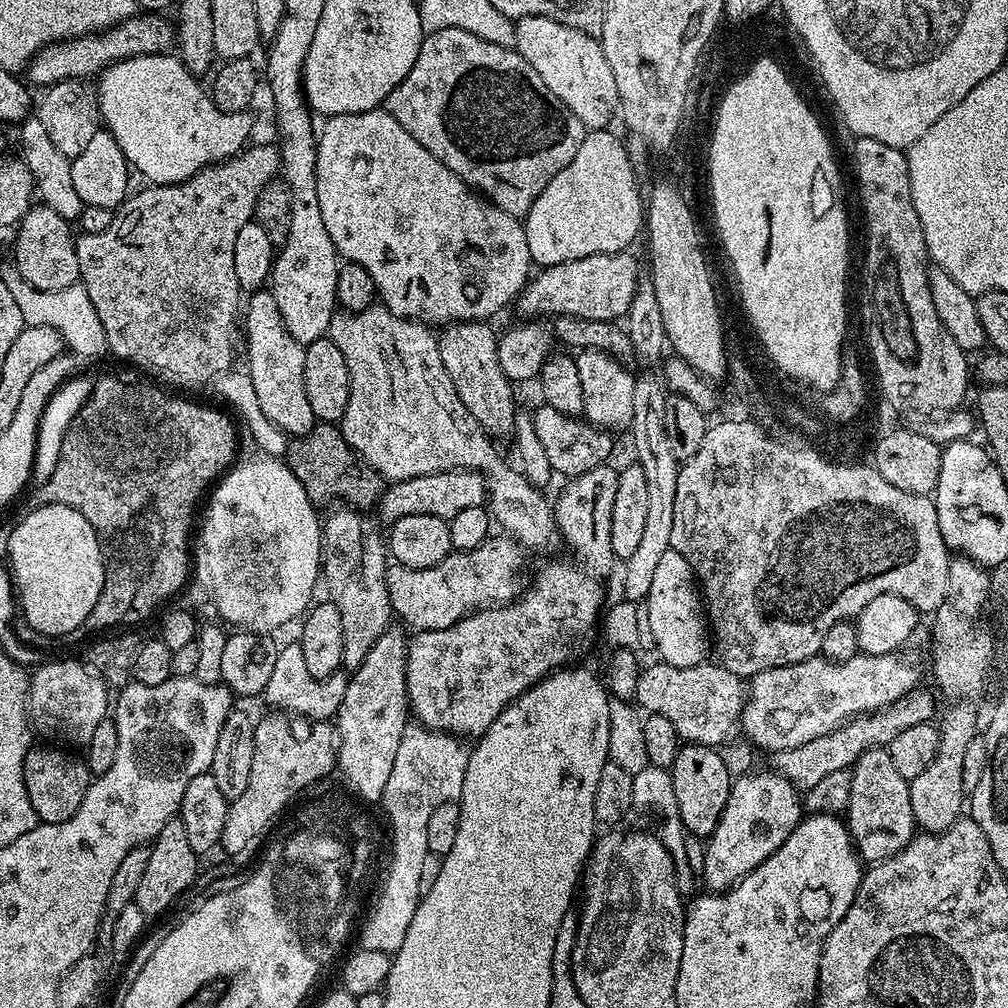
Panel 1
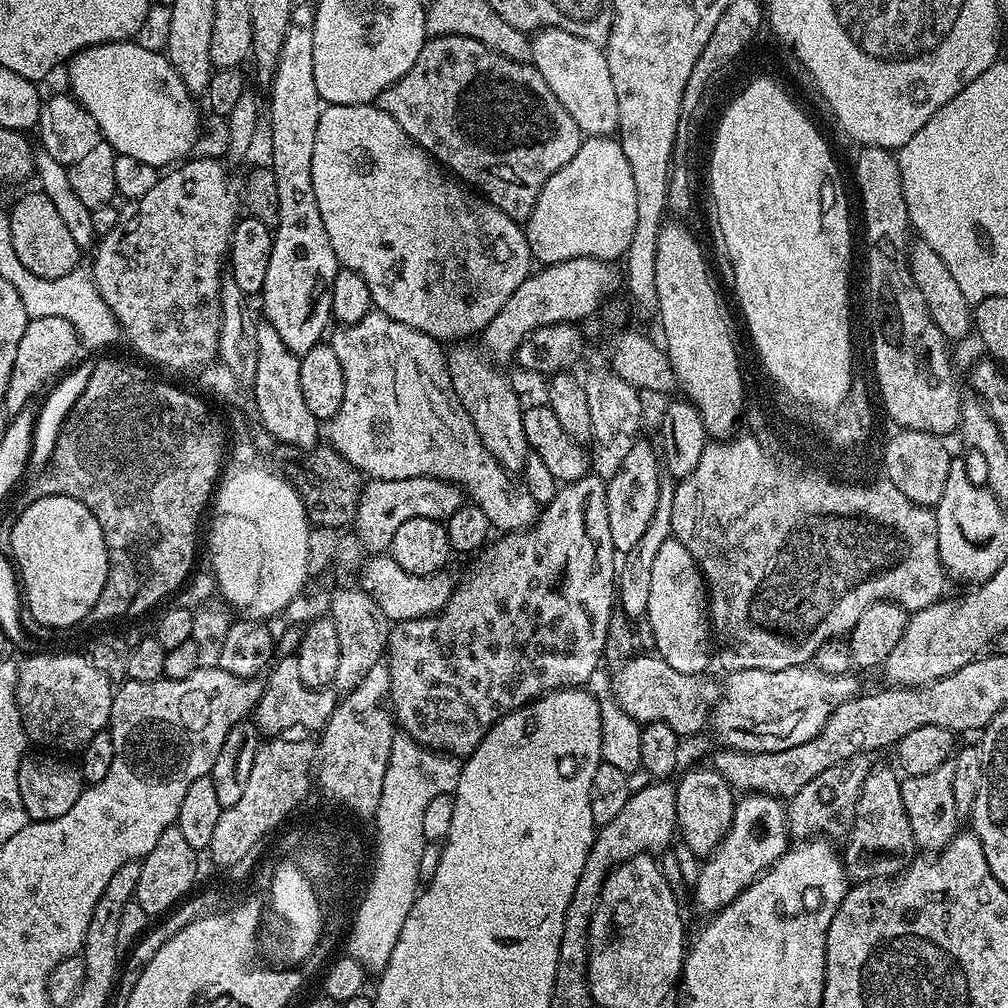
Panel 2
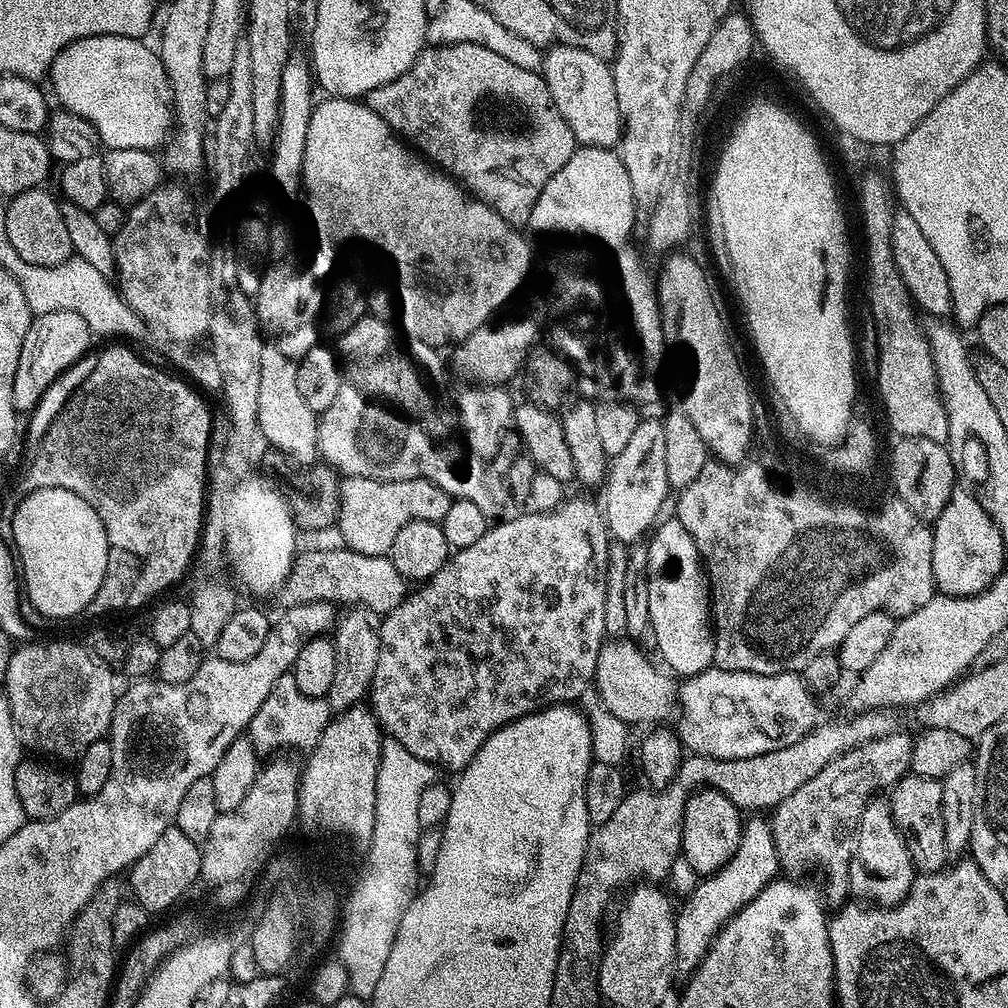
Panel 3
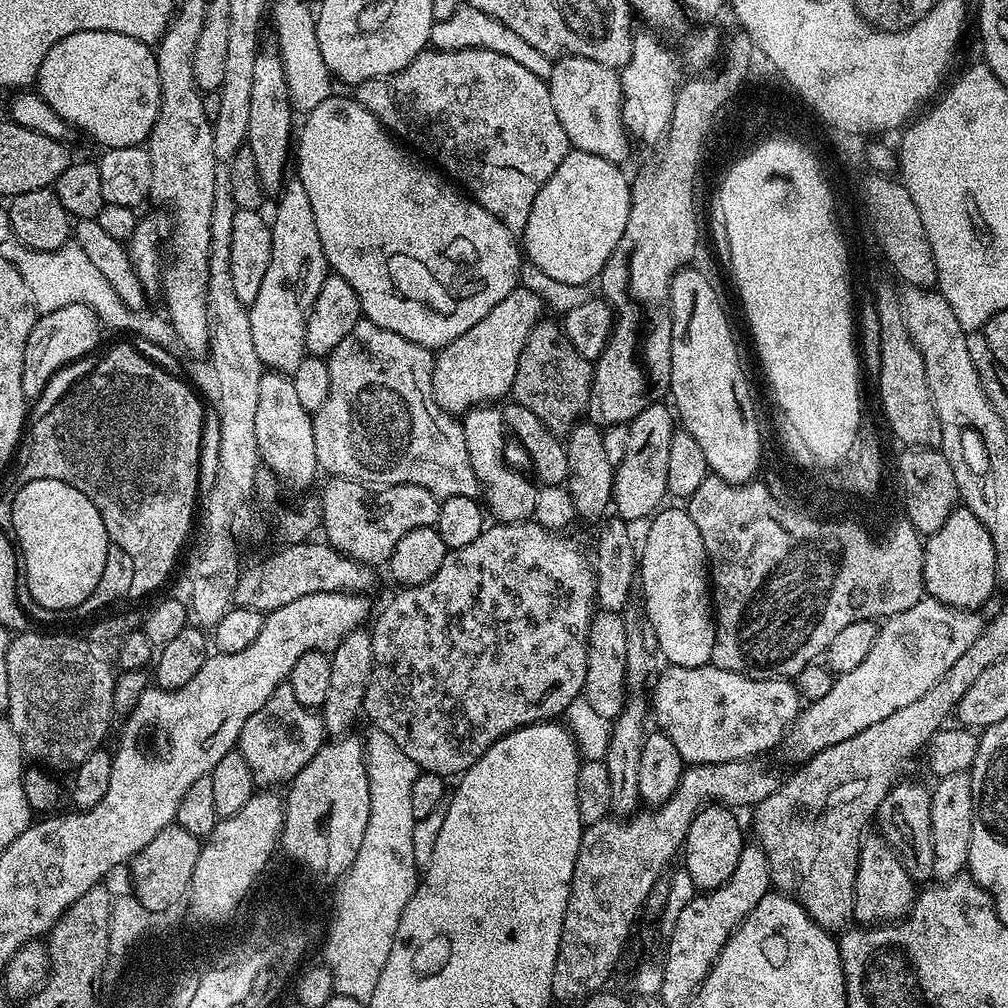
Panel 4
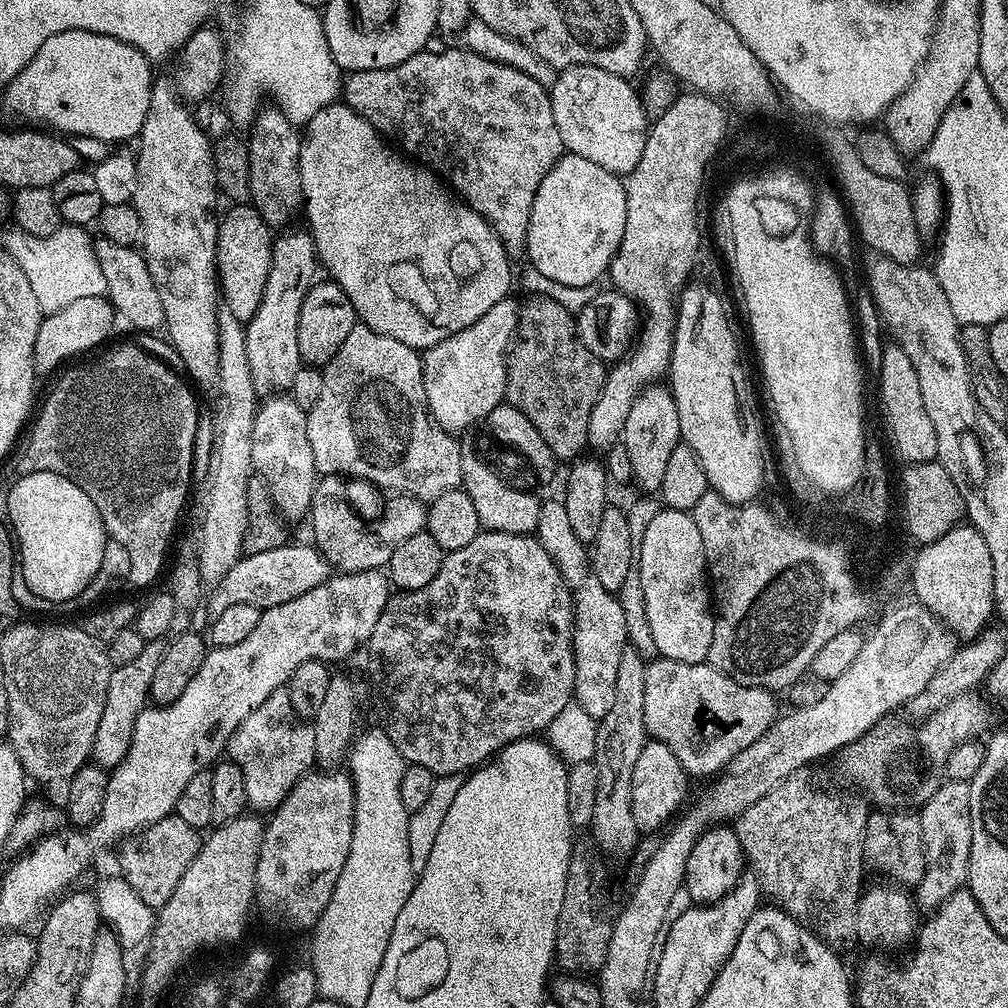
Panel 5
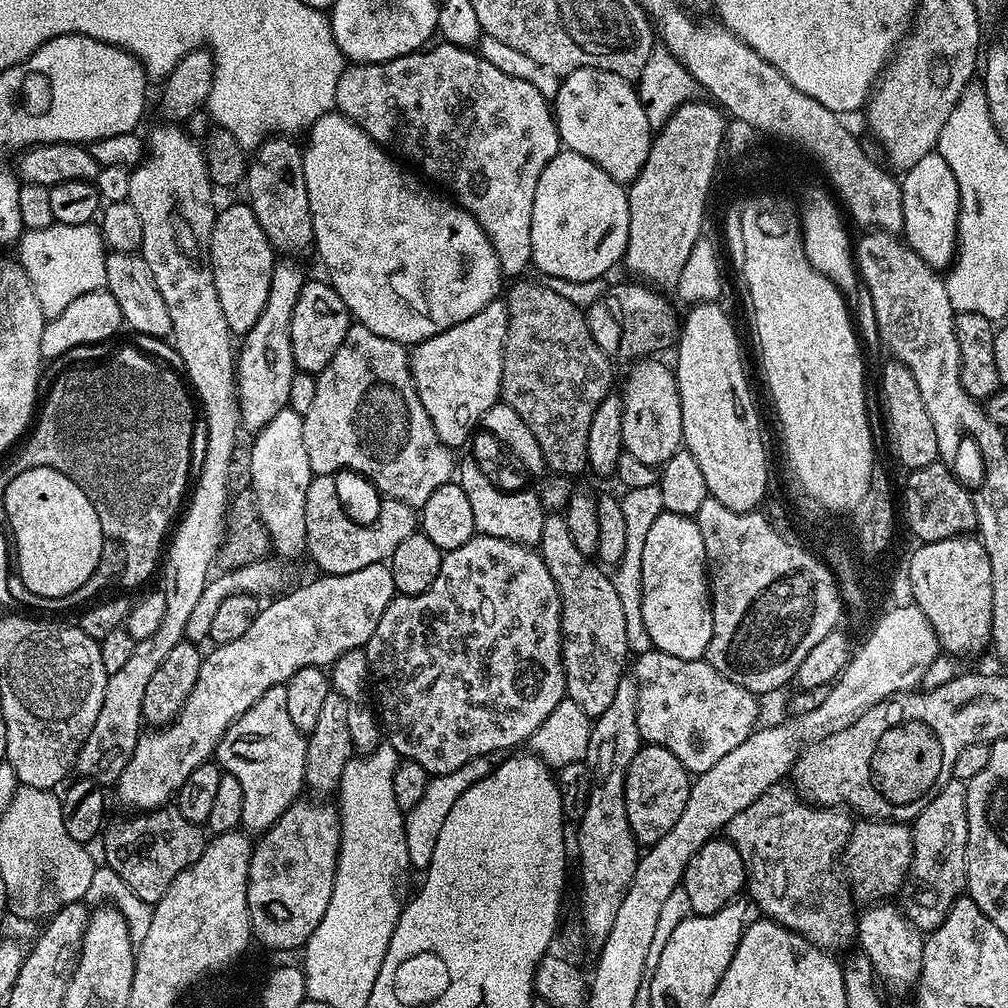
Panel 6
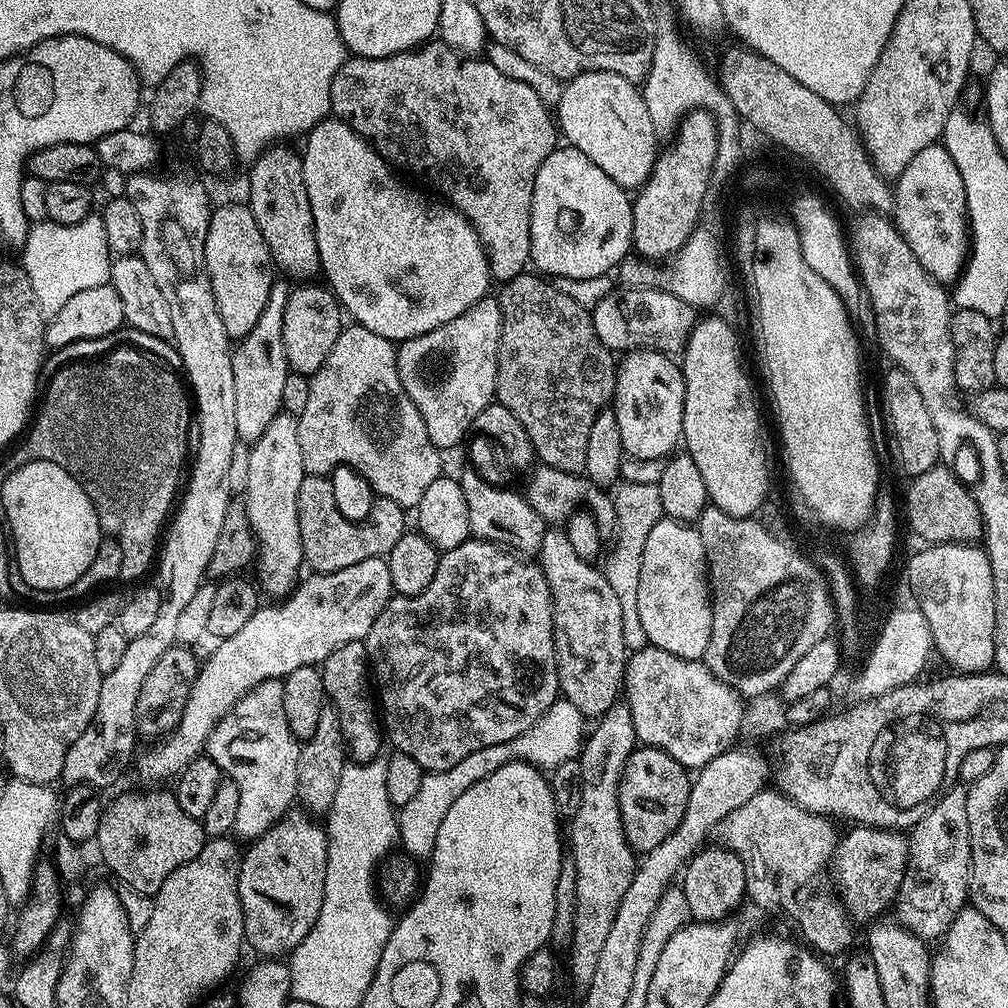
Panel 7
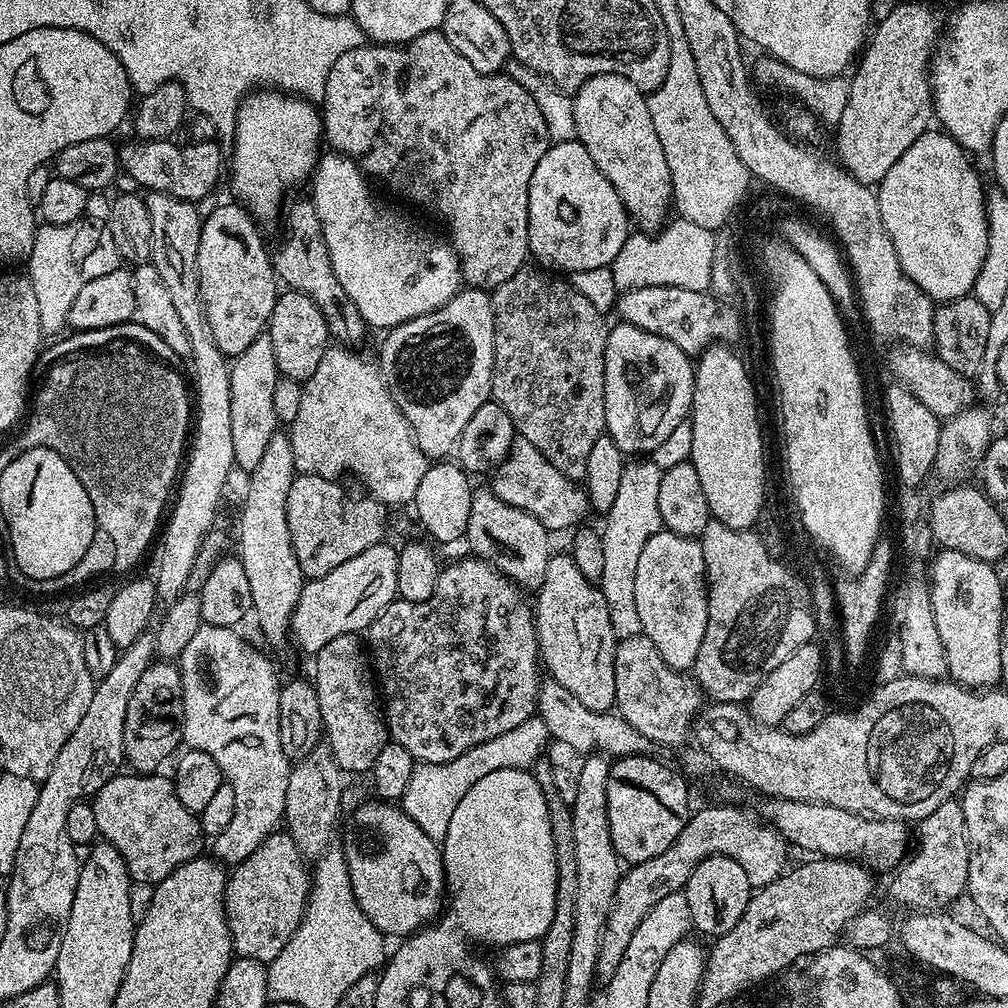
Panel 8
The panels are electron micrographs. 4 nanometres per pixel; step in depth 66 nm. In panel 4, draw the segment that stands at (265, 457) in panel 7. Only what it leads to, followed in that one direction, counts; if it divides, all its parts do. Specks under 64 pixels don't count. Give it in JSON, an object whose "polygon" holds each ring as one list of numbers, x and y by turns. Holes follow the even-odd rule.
{"polygon":[[271,370,265,371,262,382,258,385,258,411,254,422,254,431,258,437,258,450,263,467,269,468,281,485,289,484,292,488,308,488,316,480,318,465,314,454,312,418,313,413,305,410,301,400,298,399,291,375]]}

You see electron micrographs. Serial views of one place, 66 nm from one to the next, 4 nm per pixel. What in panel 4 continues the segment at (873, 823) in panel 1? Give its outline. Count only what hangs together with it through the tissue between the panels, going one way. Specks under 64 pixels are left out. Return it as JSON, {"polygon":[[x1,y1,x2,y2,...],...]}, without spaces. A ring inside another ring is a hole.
{"polygon":[[868,834,865,847,860,849,859,866,855,874,853,919,862,926,875,926,881,922,903,919,913,906,916,897,914,887,916,887,915,881,888,841,881,835]]}

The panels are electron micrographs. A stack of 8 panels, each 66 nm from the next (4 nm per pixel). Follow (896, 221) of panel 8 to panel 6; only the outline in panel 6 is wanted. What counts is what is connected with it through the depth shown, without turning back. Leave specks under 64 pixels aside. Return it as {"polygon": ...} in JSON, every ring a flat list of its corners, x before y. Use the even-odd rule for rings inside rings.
{"polygon":[[939,151,918,158,914,166,903,173,899,181,902,194,903,237,908,247,915,250,918,258,931,268,944,270,956,259,958,251,958,218,960,217,960,195,954,170,942,158]]}

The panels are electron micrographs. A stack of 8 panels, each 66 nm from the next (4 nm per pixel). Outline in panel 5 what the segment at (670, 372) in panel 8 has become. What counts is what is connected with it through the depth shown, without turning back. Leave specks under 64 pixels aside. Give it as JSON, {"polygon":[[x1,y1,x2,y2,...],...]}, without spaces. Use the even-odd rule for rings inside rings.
{"polygon":[[652,382,641,392,634,402,630,414,626,417,626,426,622,442,628,455,627,467,632,467,632,476,645,488,645,493,655,493,662,486,662,474,666,474,666,465,674,446,681,443,678,426,678,410,672,397,671,387,663,383]]}

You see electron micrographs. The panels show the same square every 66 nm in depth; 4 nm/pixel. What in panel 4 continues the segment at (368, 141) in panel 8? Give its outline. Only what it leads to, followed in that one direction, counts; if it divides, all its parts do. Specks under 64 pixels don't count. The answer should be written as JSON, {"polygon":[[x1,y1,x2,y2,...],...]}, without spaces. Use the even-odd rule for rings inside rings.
{"polygon":[[467,48,453,52,437,52,435,50,419,52,402,70,398,70,394,74,370,78,366,82,355,85,354,99,363,108,370,110,370,114,374,114,374,118,378,118,380,125,387,128,393,137,399,138,405,145,415,149,417,153,425,152,425,154,420,154,427,157,433,165,443,169,471,199,482,205,490,214,494,214,494,218,498,218,514,234,523,233,526,222,530,222,530,210,534,207,534,198,538,198,538,190,542,190,542,186,546,186,550,174,554,174,554,170,558,170,562,158,566,158,570,151,566,130,562,130,562,122,558,122,558,114,554,110,554,102,550,102,550,90,545,80,538,78,538,74,530,74,530,70,526,70,526,66,521,66,520,63,513,62,511,58,506,58,506,54,494,54,494,50]]}

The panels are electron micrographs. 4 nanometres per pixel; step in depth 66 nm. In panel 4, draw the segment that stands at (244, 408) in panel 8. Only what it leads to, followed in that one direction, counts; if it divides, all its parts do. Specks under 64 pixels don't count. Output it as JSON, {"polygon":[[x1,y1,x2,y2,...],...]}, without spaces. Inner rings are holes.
{"polygon":[[289,179,278,199,276,217,270,220,272,243,267,251,268,265,264,277,255,285,256,297,250,300,248,317,254,351,265,369,291,374,305,358,306,322,330,269,322,250,322,238,318,238,318,222,314,222,310,198,300,179]]}

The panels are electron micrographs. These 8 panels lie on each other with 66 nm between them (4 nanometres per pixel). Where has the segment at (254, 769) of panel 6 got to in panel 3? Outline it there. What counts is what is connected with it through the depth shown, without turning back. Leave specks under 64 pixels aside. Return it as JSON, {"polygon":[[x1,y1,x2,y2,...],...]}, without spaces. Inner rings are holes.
{"polygon":[[289,674,274,682,274,690,266,694,266,702,258,706,258,714,254,714,248,723,246,735,254,742,257,753,264,758,287,753,284,752,287,748,297,748,304,754,315,748,333,715,333,709,328,707,325,697,302,694,302,690,298,690,298,682,294,682]]}

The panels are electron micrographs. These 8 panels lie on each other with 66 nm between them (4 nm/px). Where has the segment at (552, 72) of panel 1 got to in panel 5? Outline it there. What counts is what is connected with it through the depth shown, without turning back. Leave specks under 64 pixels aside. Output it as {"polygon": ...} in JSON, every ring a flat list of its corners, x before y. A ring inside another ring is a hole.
{"polygon":[[579,64,563,69,550,90,554,123,558,126,558,134,565,149,578,158,598,162,602,170,610,170,621,178,627,177,628,173,634,170,634,166,638,166,638,158,642,158,642,150,646,150,646,138,650,127,650,116,645,109,641,93,636,93,628,84,631,83,623,76,615,76,598,66]]}

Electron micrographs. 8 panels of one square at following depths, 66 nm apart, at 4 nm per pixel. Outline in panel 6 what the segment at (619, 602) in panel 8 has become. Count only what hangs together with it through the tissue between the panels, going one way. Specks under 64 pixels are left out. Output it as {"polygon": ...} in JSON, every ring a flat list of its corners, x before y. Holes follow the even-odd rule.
{"polygon":[[659,485,640,486,626,493,619,501,626,522,624,554,615,566,612,574,612,585,621,599,623,614,626,619,626,640,629,653,640,655,653,649,652,639,646,631,642,620,642,553,646,542,647,531,654,524,654,519,663,511,662,496]]}

